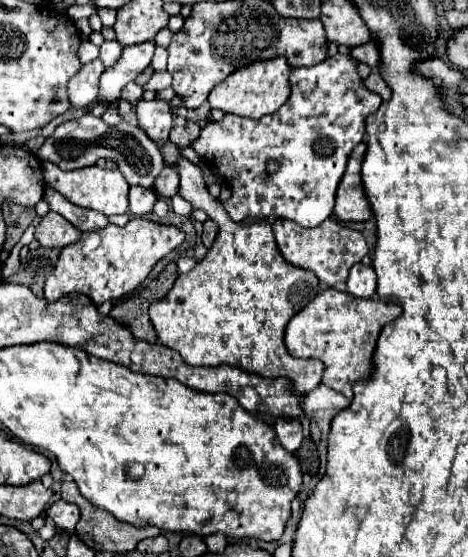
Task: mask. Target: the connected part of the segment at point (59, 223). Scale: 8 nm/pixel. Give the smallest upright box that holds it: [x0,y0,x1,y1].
[34,212,82,248]

